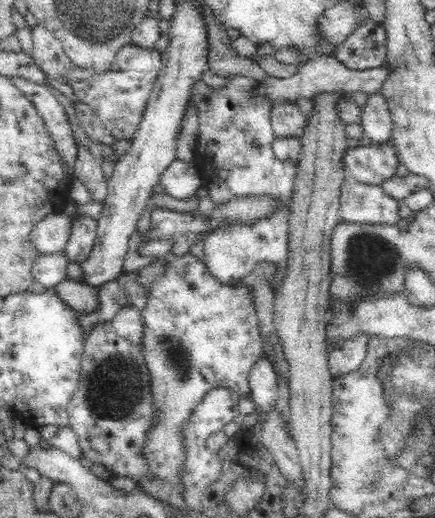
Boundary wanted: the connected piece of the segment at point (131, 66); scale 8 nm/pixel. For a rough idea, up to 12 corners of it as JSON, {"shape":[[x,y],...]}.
{"shape":[[34,26],[32,56],[118,140],[144,116],[161,52],[132,42],[99,73]]}

